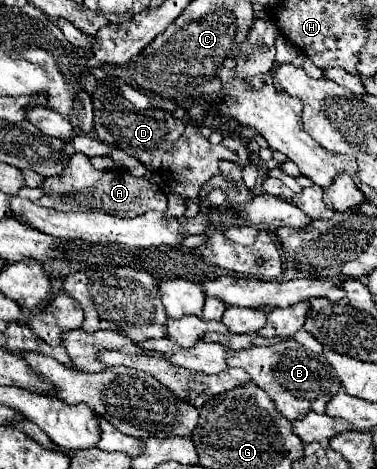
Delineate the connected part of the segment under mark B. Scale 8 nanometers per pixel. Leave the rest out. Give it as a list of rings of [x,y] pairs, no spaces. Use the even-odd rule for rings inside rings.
[[[285,339],[273,347],[251,347],[245,351],[231,351],[227,357],[229,367],[245,369],[257,387],[261,387],[277,405],[277,411],[289,421],[303,419],[307,411],[325,413],[329,399],[341,389],[337,373],[331,363],[317,353],[307,351],[295,339]]]

